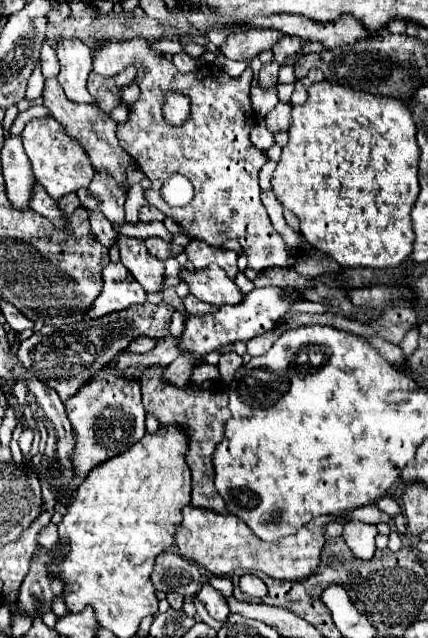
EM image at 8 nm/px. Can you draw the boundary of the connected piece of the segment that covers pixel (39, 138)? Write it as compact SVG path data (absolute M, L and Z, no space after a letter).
M42 117L42 119L28 121L20 137L24 141L24 151L30 159L36 181L40 185L44 185L44 189L48 191L48 195L54 201L58 201L60 197L64 197L92 181L94 169L92 169L90 157L86 155L82 145L78 141L74 141L54 117Z

